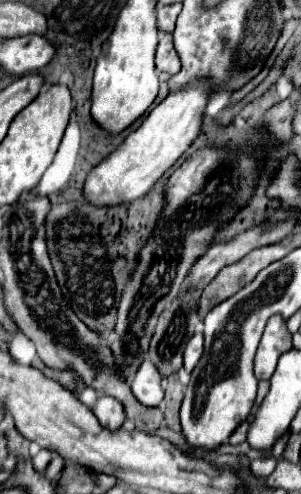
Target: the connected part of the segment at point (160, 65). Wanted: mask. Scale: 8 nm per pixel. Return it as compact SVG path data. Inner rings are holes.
M160 34L160 44L158 44L158 50L156 50L156 68L160 72L170 74L170 76L178 74L180 68L182 68L180 56L174 48L172 34Z

